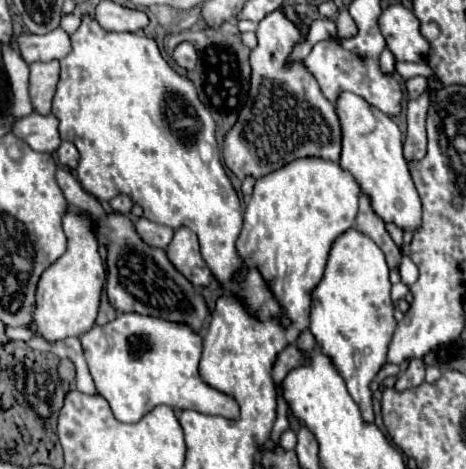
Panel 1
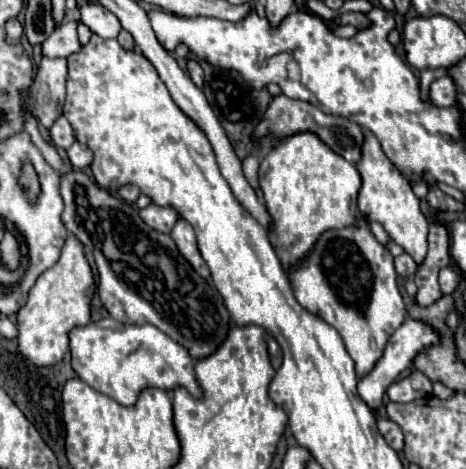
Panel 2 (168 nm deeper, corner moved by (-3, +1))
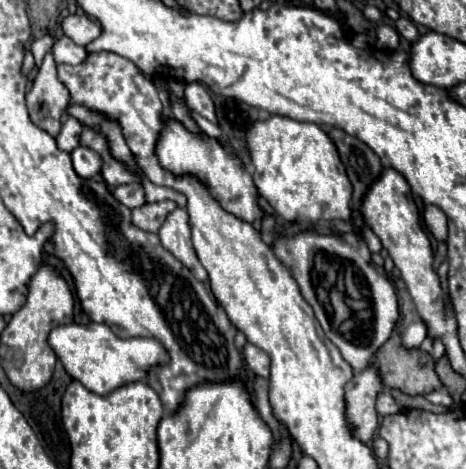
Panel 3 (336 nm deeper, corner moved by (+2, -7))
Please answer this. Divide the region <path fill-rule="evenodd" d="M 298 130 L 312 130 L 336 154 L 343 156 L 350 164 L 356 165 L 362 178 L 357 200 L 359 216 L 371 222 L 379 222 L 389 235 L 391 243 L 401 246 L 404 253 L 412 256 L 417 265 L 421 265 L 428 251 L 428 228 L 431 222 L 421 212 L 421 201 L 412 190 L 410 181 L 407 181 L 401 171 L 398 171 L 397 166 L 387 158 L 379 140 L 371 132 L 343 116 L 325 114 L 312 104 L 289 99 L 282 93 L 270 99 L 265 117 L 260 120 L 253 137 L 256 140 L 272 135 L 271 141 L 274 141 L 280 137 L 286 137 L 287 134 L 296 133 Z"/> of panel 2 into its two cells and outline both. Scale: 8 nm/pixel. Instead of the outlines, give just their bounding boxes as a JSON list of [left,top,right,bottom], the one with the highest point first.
[[254,93,364,165],[356,130,431,265]]

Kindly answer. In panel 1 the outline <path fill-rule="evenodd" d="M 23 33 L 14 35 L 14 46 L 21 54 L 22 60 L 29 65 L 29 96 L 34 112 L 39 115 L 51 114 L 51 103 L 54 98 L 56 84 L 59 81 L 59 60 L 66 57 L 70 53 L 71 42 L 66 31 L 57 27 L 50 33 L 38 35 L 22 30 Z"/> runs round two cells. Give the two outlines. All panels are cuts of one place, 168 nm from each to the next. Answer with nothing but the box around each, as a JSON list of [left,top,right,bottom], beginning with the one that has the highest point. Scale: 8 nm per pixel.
[[14,26,70,65],[29,60,59,114]]

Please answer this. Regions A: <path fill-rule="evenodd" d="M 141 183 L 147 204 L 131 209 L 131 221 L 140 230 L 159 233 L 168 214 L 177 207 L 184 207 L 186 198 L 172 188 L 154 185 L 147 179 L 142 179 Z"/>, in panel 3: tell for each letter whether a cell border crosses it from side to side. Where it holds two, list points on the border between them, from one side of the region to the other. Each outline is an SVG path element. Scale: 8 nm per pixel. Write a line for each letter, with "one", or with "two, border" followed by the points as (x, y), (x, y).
A: two, border (147, 203), (171, 199), (177, 206)

